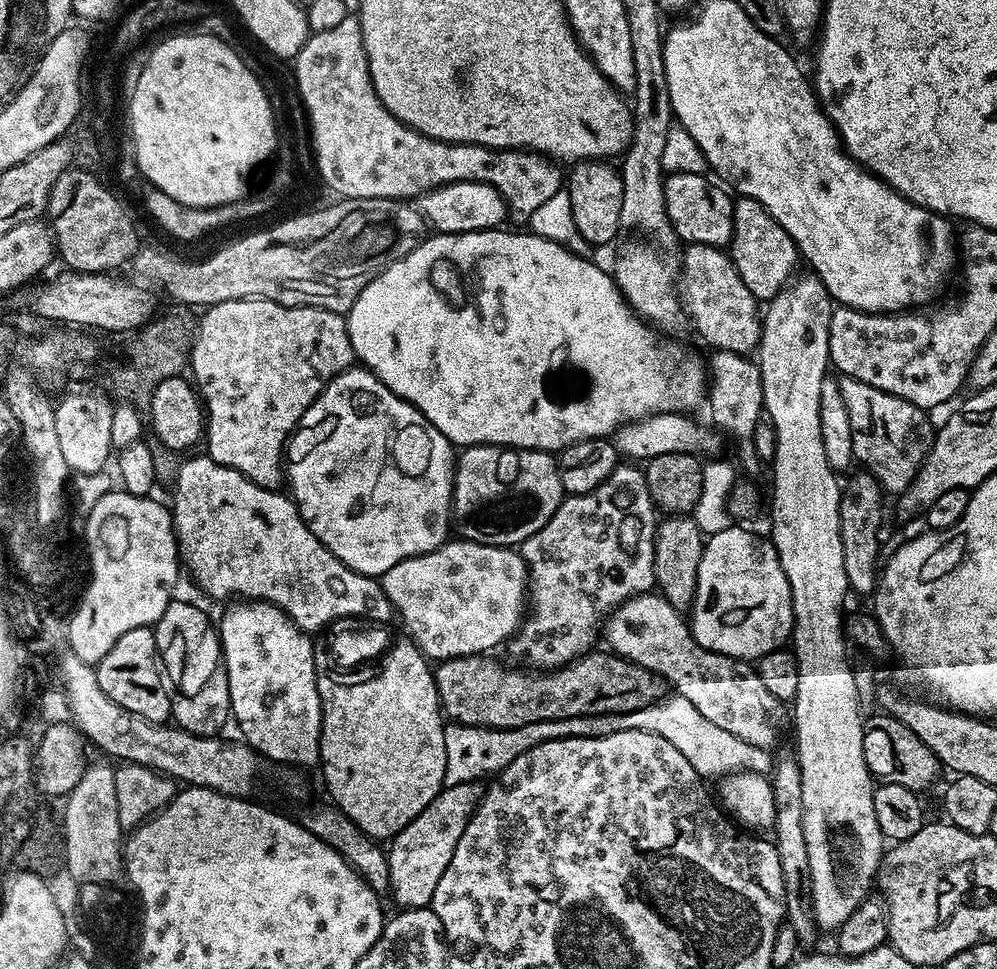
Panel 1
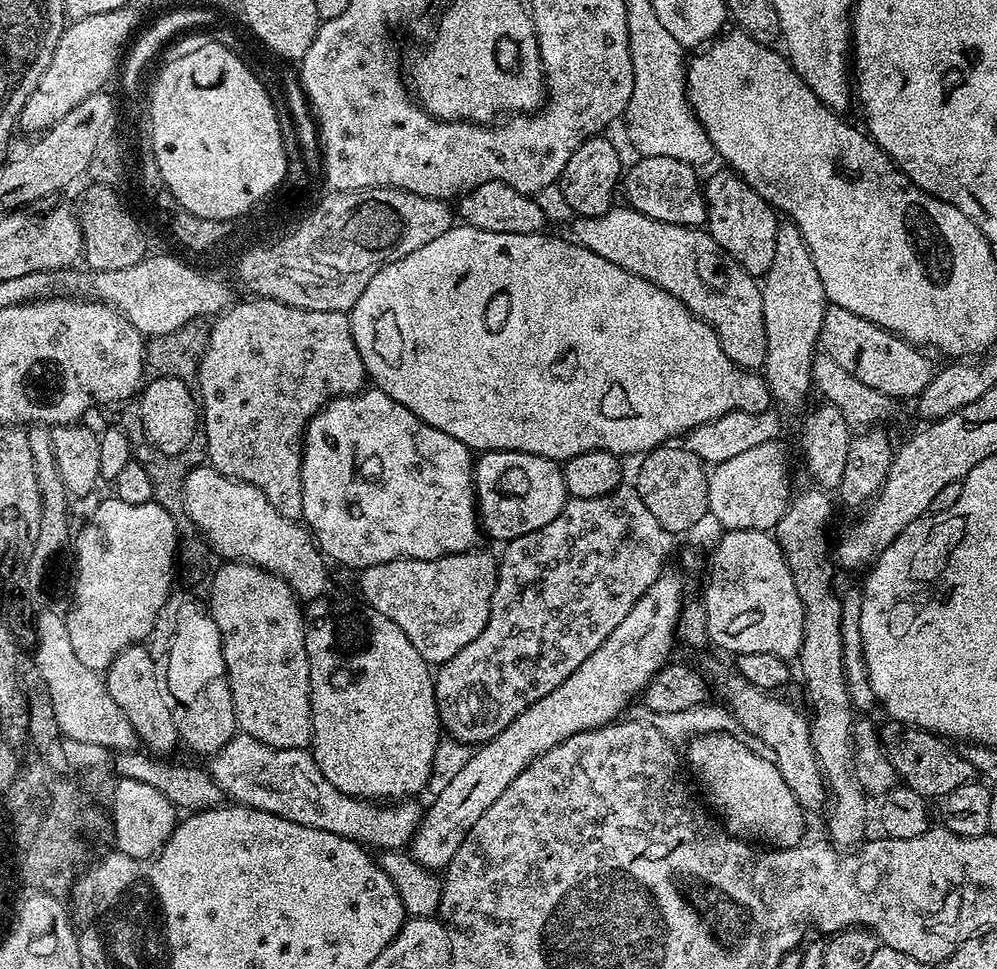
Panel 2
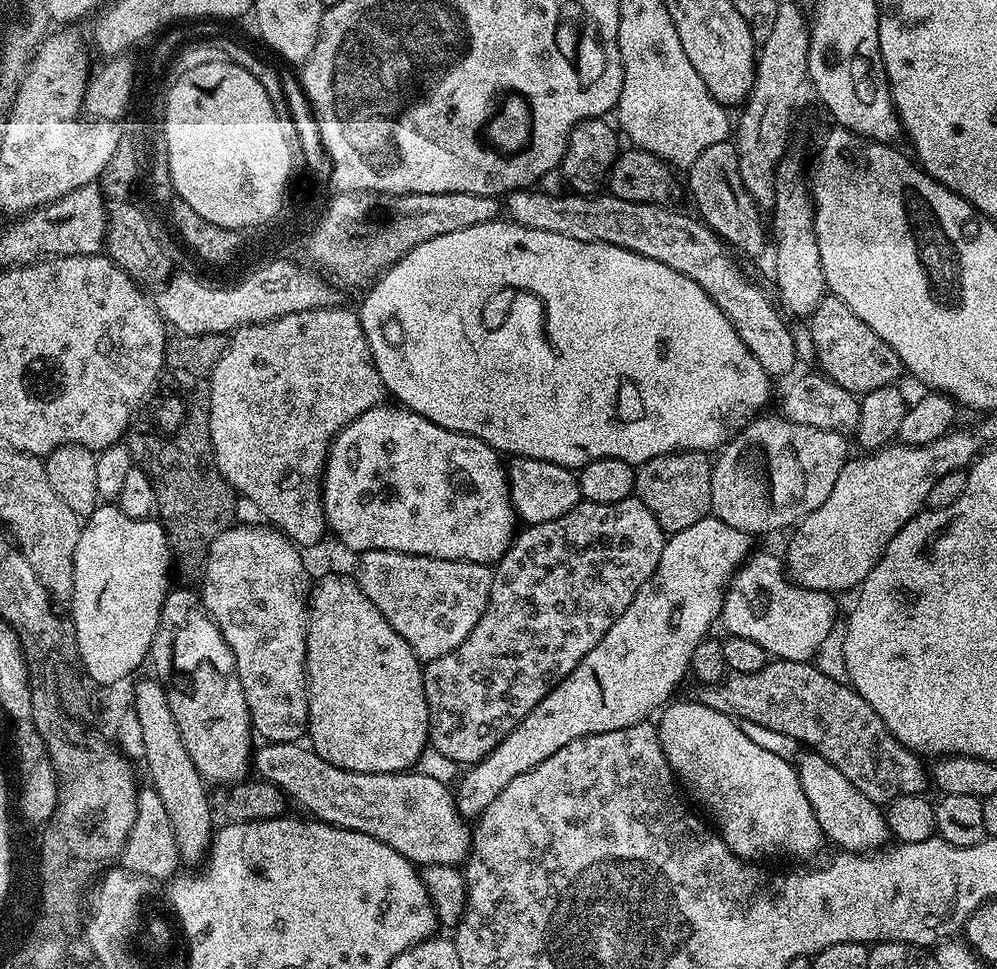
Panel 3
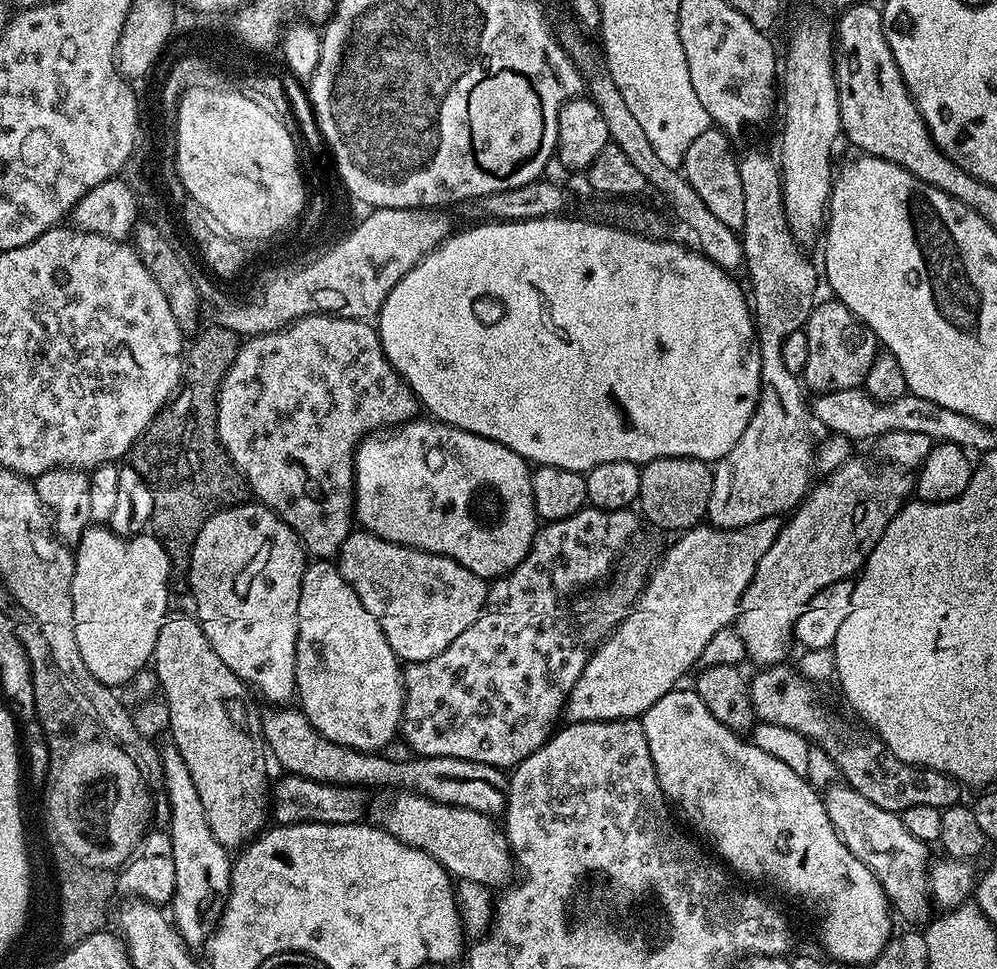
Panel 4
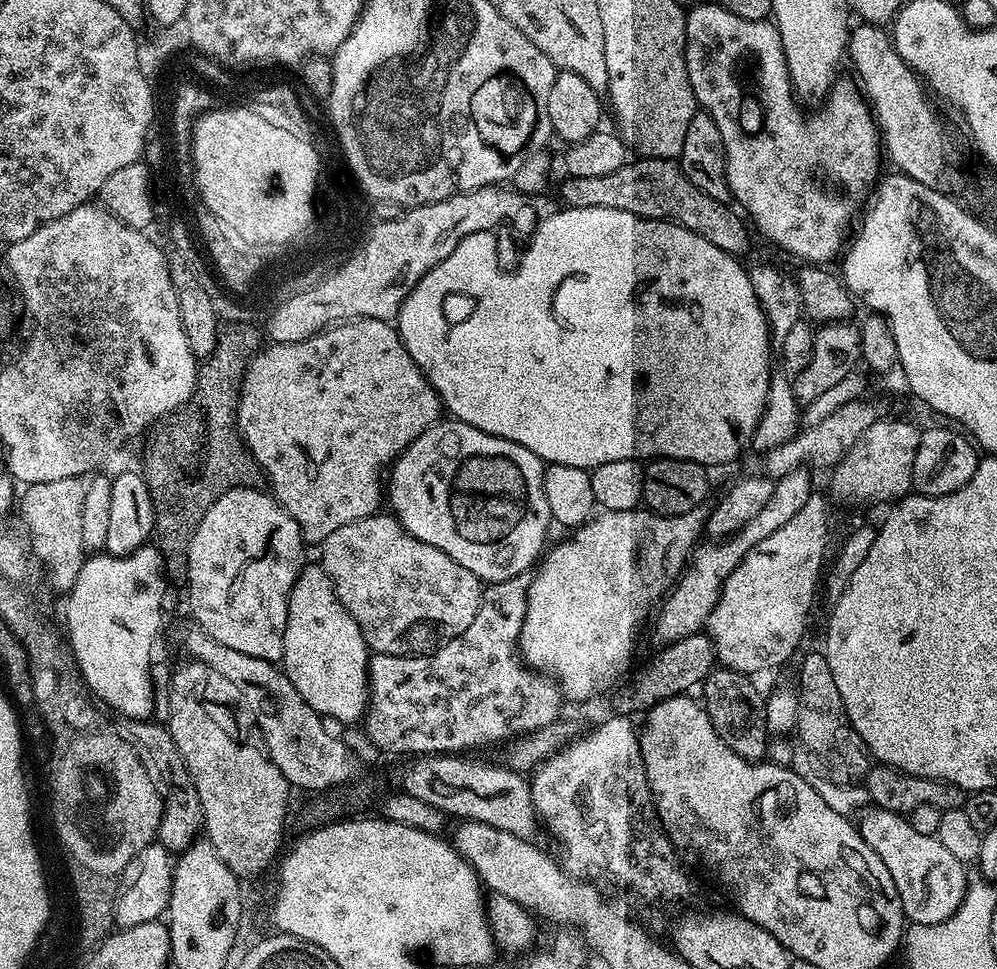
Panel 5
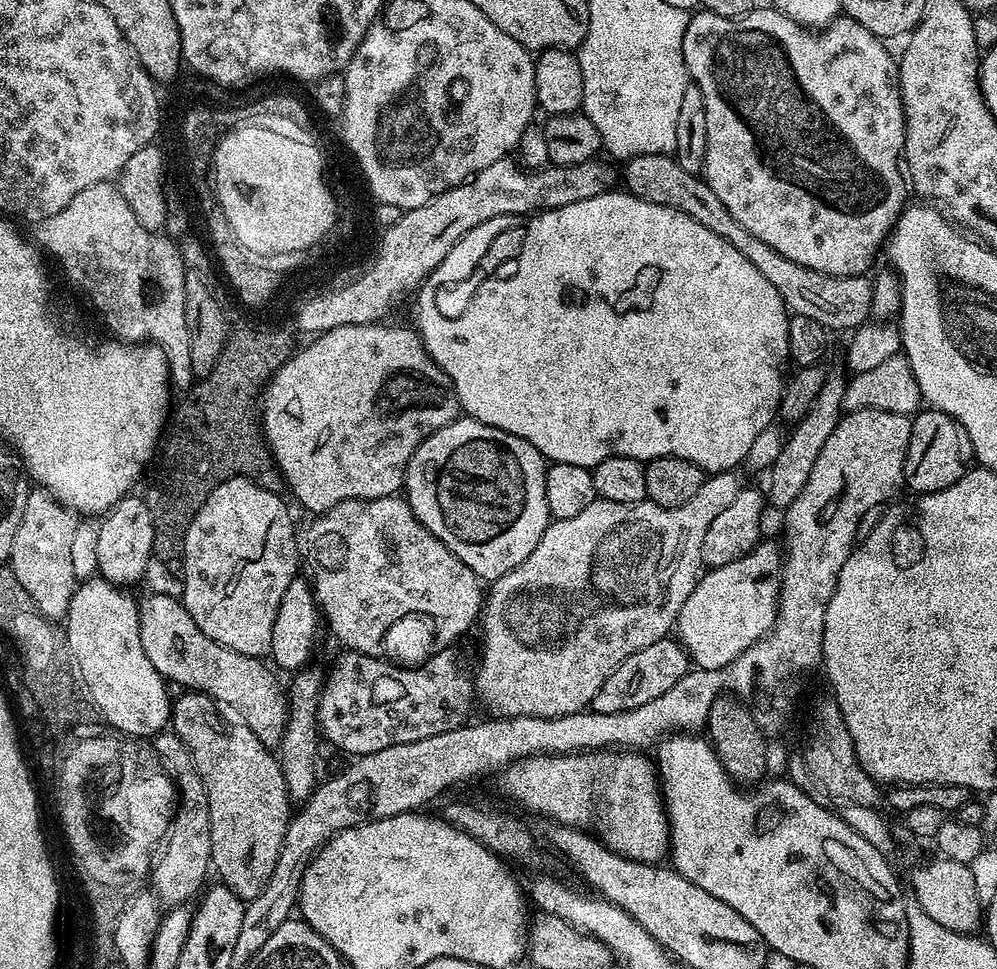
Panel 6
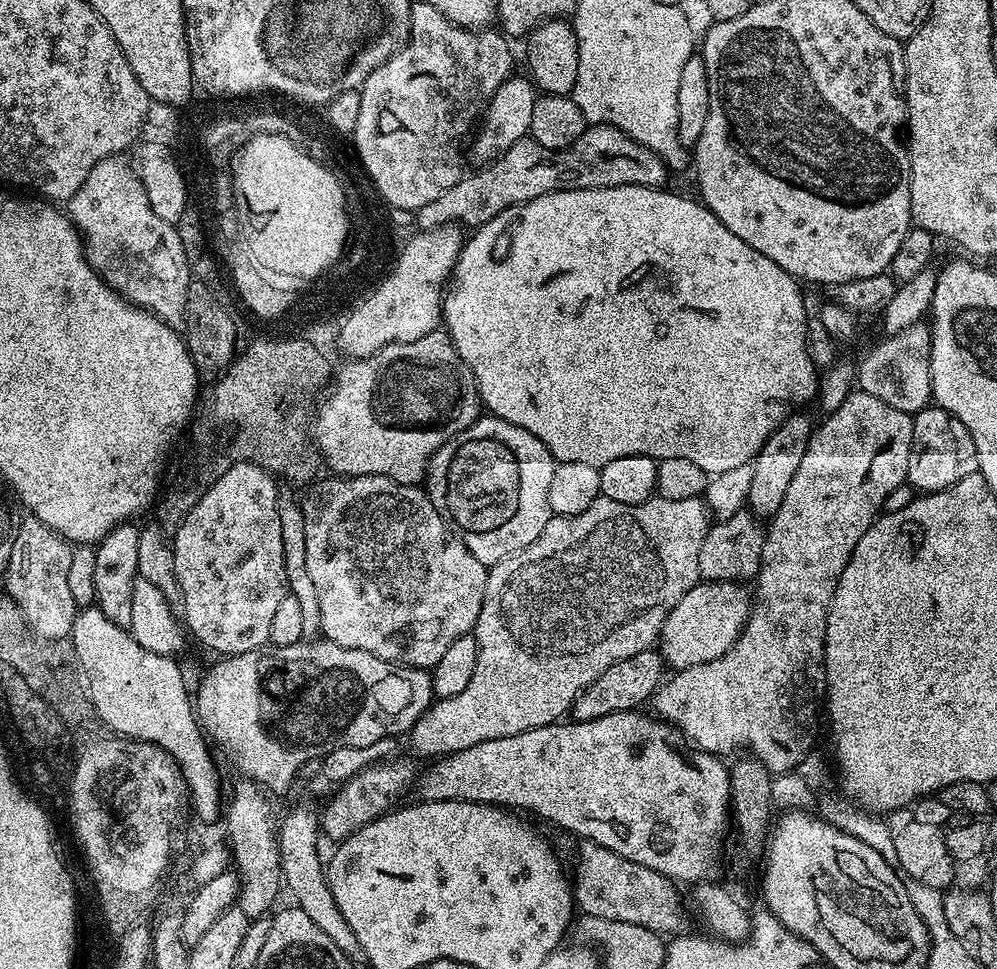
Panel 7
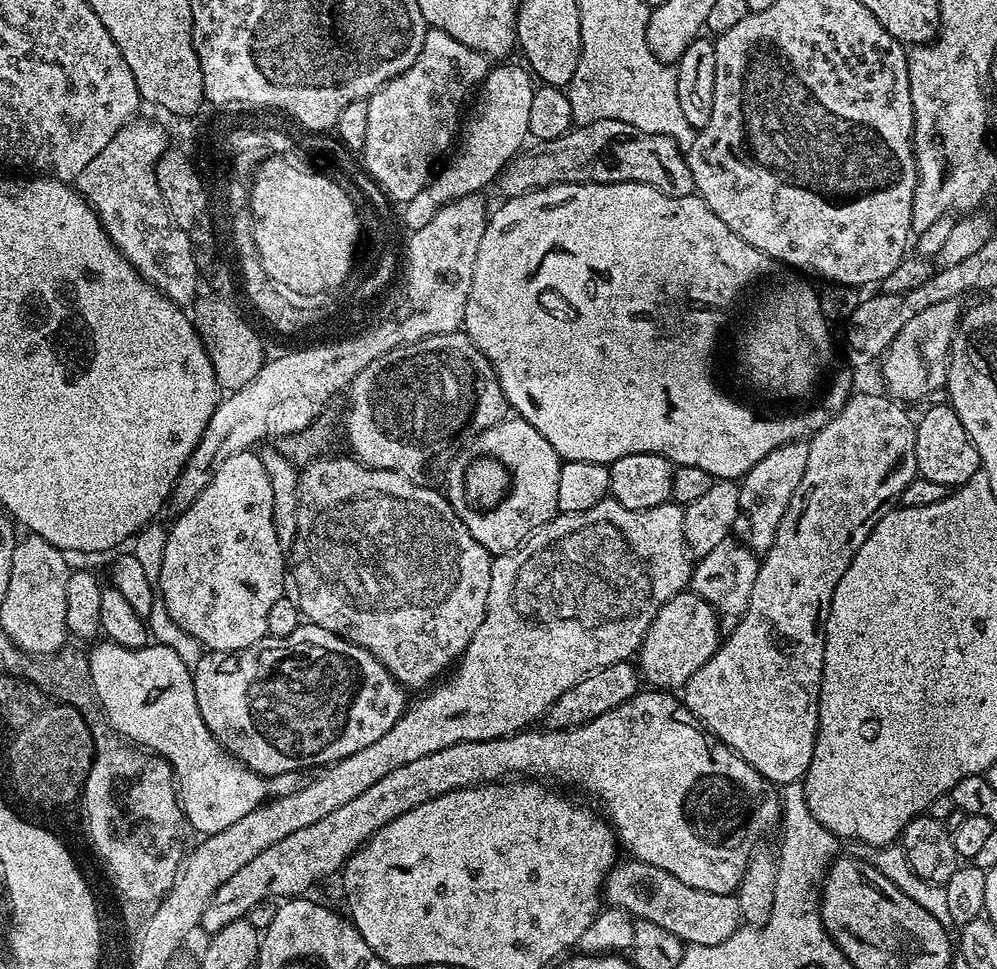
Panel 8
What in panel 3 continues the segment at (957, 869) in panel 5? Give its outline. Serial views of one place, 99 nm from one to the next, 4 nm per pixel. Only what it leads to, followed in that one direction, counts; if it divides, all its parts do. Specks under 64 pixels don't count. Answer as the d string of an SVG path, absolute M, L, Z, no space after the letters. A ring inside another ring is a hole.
M811 750L801 751L800 764L795 765L796 773L802 786L802 794L806 794L806 802L810 802L810 810L814 810L814 818L818 818L818 826L825 841L833 840L837 849L845 852L871 853L880 850L889 843L888 818L881 805L870 802L862 790L845 778L838 769L830 766L826 758Z

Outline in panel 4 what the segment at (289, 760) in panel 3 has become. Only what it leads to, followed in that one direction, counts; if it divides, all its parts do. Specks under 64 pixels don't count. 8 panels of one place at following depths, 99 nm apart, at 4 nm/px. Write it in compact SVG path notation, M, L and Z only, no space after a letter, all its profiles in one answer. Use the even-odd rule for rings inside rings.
M400 790L393 796L396 797L388 804L386 830L394 838L433 856L457 881L504 886L513 879L514 857L508 849L508 840L493 817L478 810L436 802L417 792Z

